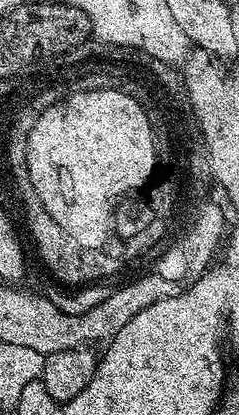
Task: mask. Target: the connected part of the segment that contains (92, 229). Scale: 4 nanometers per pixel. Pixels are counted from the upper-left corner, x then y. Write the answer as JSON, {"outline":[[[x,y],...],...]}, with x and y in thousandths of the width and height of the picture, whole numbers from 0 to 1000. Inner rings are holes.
{"outline":[[[351,217],[347,224],[310,224],[264,236],[259,243],[243,243],[226,255],[167,275],[151,287],[151,301],[109,328],[109,410],[117,422],[130,424],[134,451],[167,480],[167,489],[184,489],[184,508],[201,508],[201,518],[218,518],[218,528],[234,528],[234,537],[251,537],[251,547],[285,557],[285,564],[301,566],[322,586],[347,588],[356,595],[427,600],[439,593],[439,581],[452,578],[456,583],[464,578],[469,516],[481,511],[477,492],[523,465],[544,465],[556,455],[607,458],[644,427],[636,424],[644,405],[665,405],[669,386],[661,345],[649,337],[649,306],[623,292],[615,265],[615,255],[598,246],[494,217]]]}

